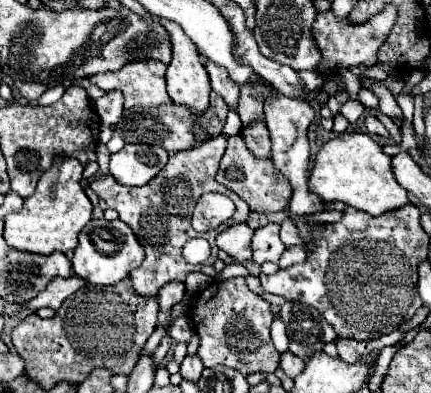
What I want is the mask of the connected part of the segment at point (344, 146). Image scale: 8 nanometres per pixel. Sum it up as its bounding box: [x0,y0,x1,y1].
[310,134,408,216]

